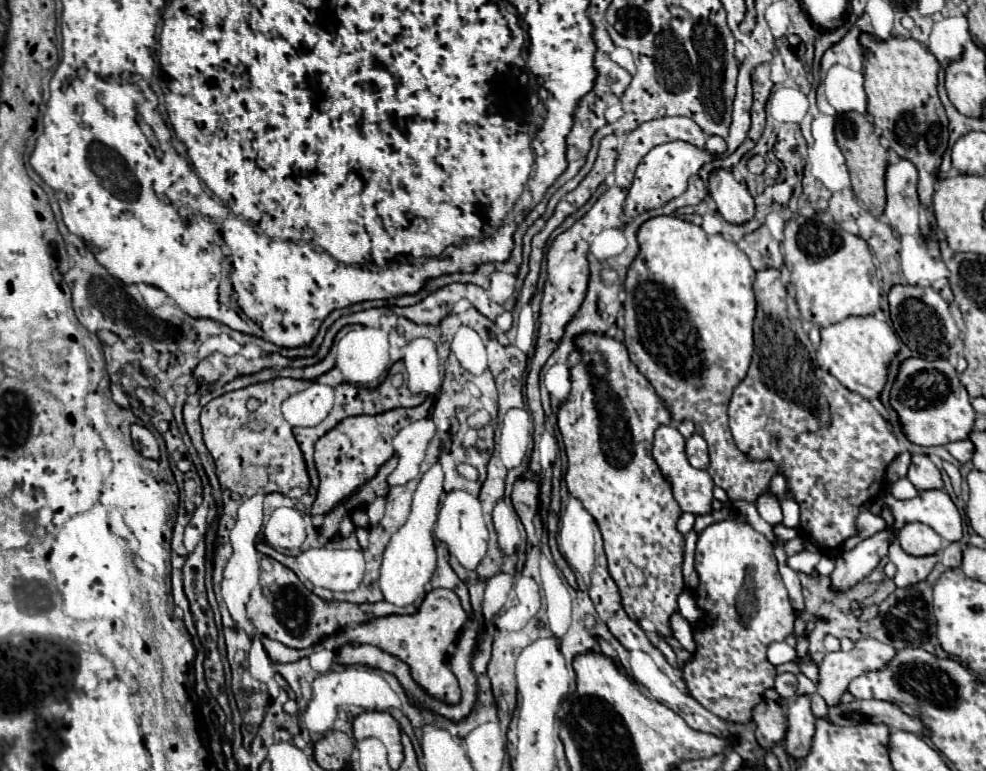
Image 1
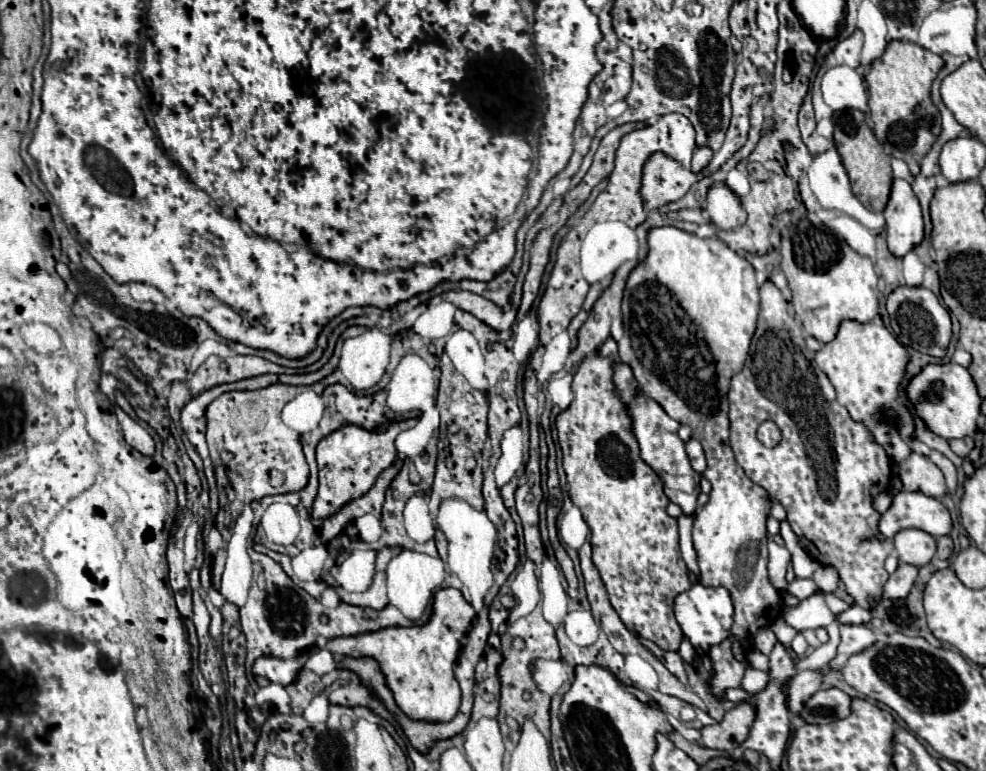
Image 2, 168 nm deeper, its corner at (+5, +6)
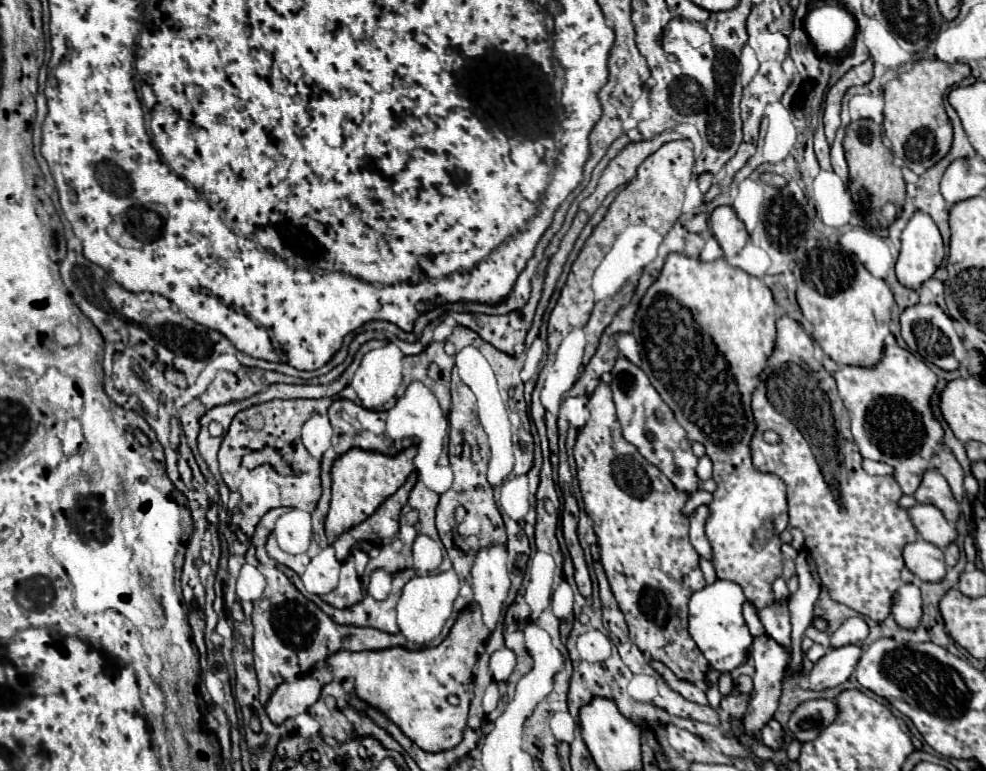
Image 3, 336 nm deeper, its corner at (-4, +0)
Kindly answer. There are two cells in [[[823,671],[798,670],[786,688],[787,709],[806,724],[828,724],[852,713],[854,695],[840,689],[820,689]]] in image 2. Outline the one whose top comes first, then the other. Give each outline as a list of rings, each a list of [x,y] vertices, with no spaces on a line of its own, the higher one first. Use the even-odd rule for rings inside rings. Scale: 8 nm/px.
[[[798,670],[794,678],[790,680],[786,688],[787,709],[794,716],[799,716],[803,705],[820,690],[822,678],[821,670]]]
[[[820,689],[803,705],[799,716],[806,724],[828,724],[852,713],[854,695],[840,689]]]

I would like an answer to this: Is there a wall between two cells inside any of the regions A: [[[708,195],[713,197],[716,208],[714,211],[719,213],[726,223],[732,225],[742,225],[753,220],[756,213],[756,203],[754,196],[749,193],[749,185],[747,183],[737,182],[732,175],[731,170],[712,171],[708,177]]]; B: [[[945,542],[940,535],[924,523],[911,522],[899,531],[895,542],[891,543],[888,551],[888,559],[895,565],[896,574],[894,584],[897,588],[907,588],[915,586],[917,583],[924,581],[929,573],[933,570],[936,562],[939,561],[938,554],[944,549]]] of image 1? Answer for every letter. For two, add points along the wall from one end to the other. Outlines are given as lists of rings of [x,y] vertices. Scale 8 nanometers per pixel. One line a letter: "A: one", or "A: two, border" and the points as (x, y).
A: one
B: two, border (897, 539), (897, 543), (909, 554), (914, 556), (937, 555)

